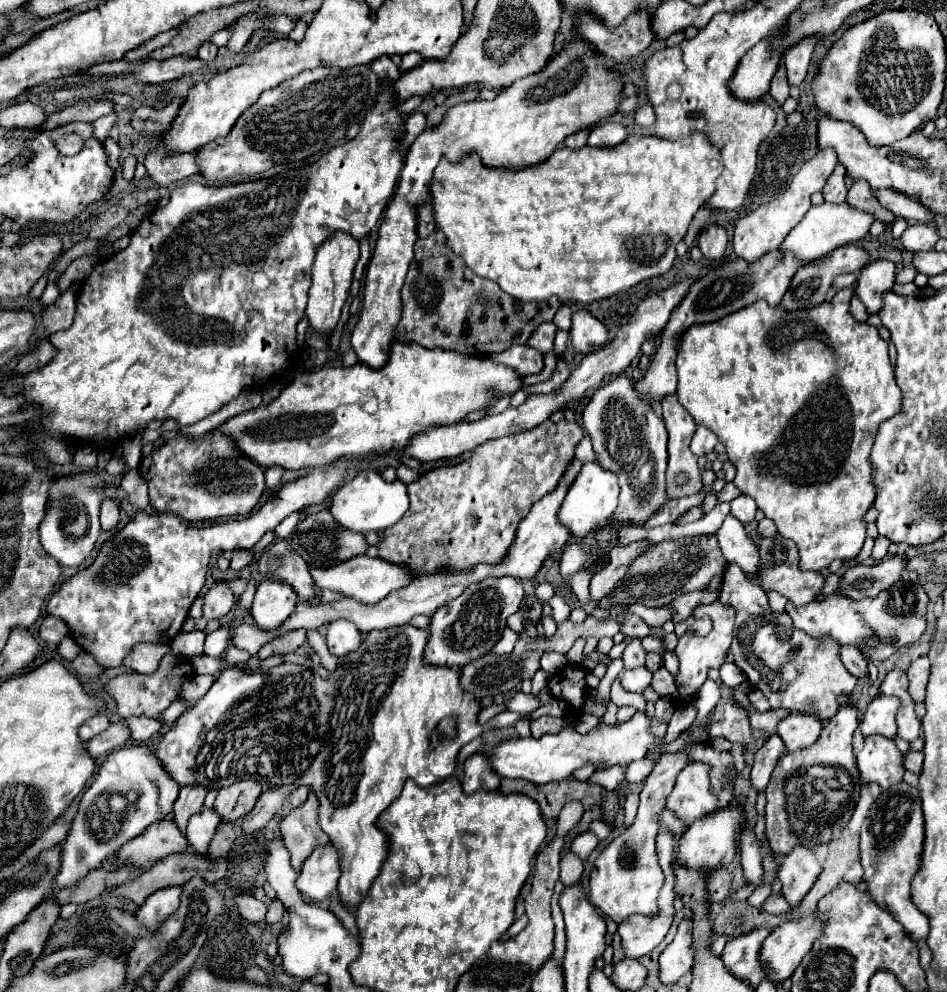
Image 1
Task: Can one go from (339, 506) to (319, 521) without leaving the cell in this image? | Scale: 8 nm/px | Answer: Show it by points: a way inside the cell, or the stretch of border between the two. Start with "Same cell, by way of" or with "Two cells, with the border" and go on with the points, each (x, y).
Two cells, with the border (326, 507), (340, 526), (364, 535)

